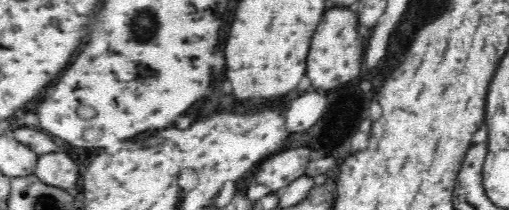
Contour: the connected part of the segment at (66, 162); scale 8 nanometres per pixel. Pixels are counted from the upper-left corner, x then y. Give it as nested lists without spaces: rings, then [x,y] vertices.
[[[48,153],[38,158],[36,176],[50,186],[58,186],[68,191],[78,184],[78,166],[66,154]]]

